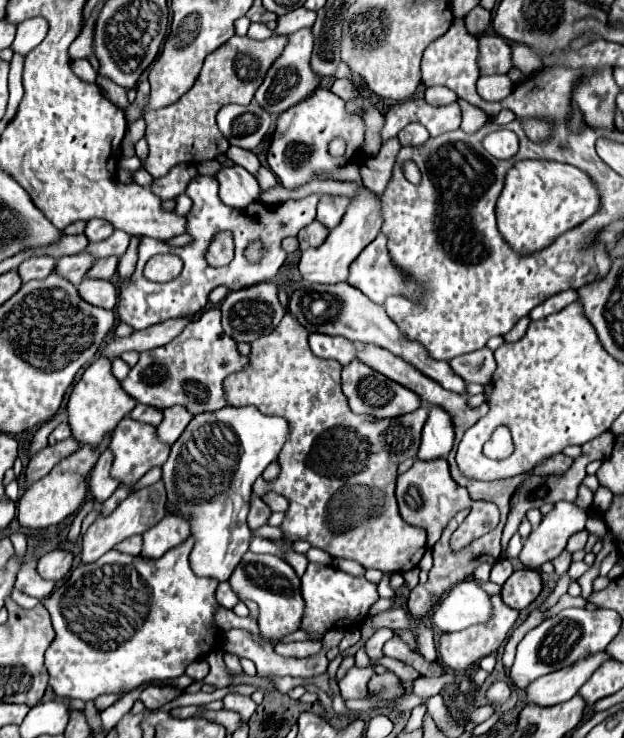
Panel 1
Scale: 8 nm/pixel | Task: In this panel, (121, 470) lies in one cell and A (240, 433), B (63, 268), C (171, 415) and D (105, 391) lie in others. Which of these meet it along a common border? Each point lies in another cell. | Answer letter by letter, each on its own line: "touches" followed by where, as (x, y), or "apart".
A: touches (168, 456)
B: apart
C: touches (159, 440)
D: touches (116, 426)

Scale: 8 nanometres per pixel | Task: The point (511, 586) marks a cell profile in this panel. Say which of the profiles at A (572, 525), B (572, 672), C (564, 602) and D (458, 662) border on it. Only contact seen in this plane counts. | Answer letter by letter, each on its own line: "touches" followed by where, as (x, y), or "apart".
A: touches (532, 569)
B: apart
C: apart
D: touches (507, 604)

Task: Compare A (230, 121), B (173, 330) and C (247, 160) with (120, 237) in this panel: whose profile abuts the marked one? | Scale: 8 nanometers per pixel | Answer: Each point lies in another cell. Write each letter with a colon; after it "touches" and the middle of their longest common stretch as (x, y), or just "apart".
A: apart
B: apart
C: apart

